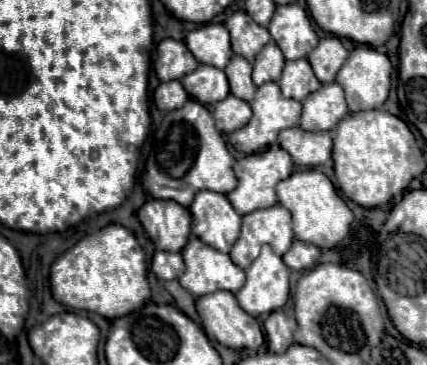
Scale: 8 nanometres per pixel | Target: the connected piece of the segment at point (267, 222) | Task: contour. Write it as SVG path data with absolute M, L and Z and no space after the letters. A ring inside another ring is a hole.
M282 204L254 210L242 218L242 234L230 250L236 266L248 268L260 254L262 244L270 244L282 256L294 242L292 216Z

